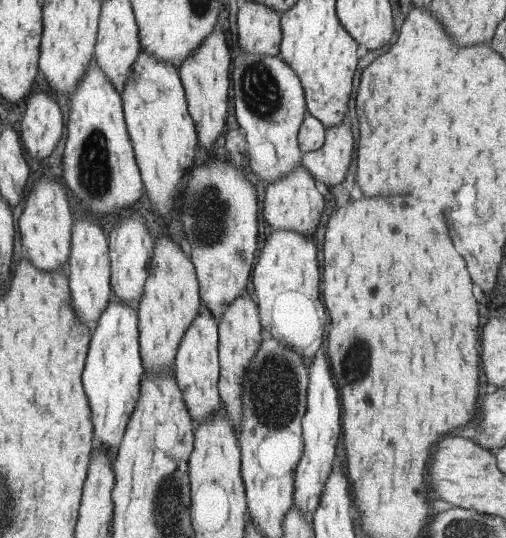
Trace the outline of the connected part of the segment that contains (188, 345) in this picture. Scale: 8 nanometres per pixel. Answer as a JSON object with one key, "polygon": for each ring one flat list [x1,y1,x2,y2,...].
{"polygon":[[199,306,194,322,182,336,171,372,182,392,191,420,196,424,203,423,219,412,219,402,222,400,217,396,217,326,206,306]]}

